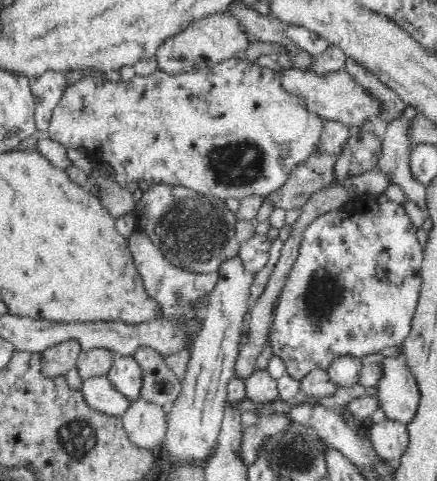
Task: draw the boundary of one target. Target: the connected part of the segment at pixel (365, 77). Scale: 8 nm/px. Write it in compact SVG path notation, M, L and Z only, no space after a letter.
M351 58L346 61L346 70L366 90L366 93L379 101L379 105L381 105L379 107L381 109L379 117L386 123L404 115L404 101L372 72L366 70Z

